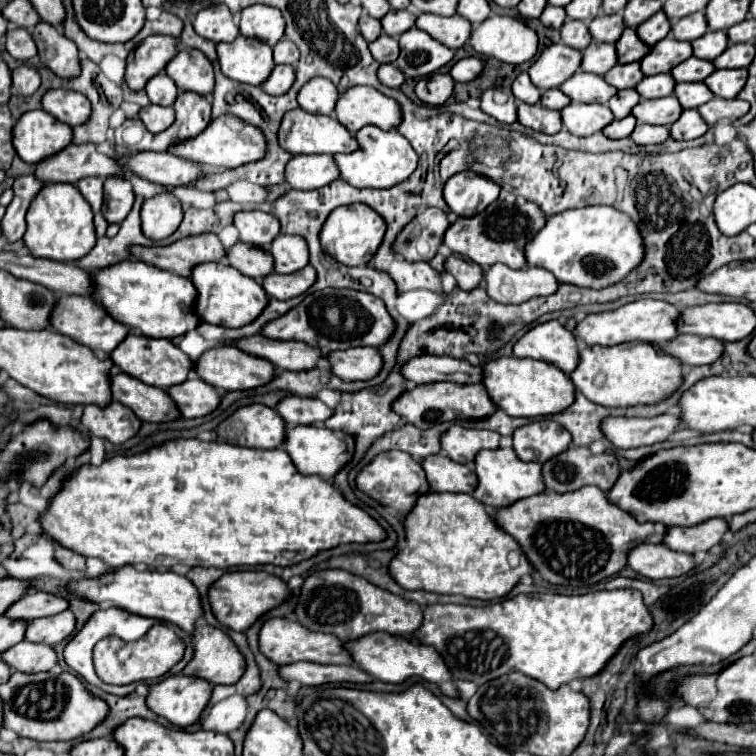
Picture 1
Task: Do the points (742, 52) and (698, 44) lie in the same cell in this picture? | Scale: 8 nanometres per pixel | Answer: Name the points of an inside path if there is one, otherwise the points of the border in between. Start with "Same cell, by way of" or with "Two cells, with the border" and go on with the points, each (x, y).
Two cells, with the border (713, 62), (713, 59), (719, 57), (719, 55), (721, 55), (721, 53), (723, 53), (723, 51), (727, 49), (729, 44)

